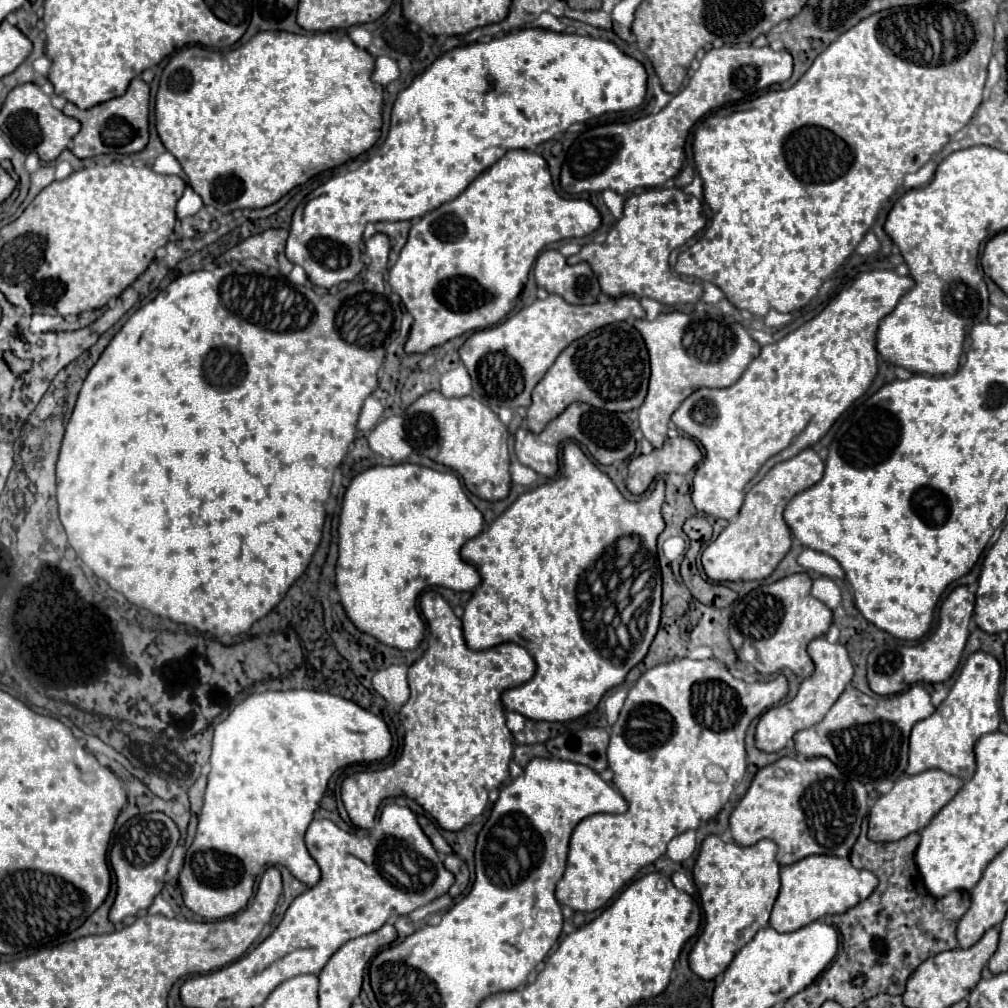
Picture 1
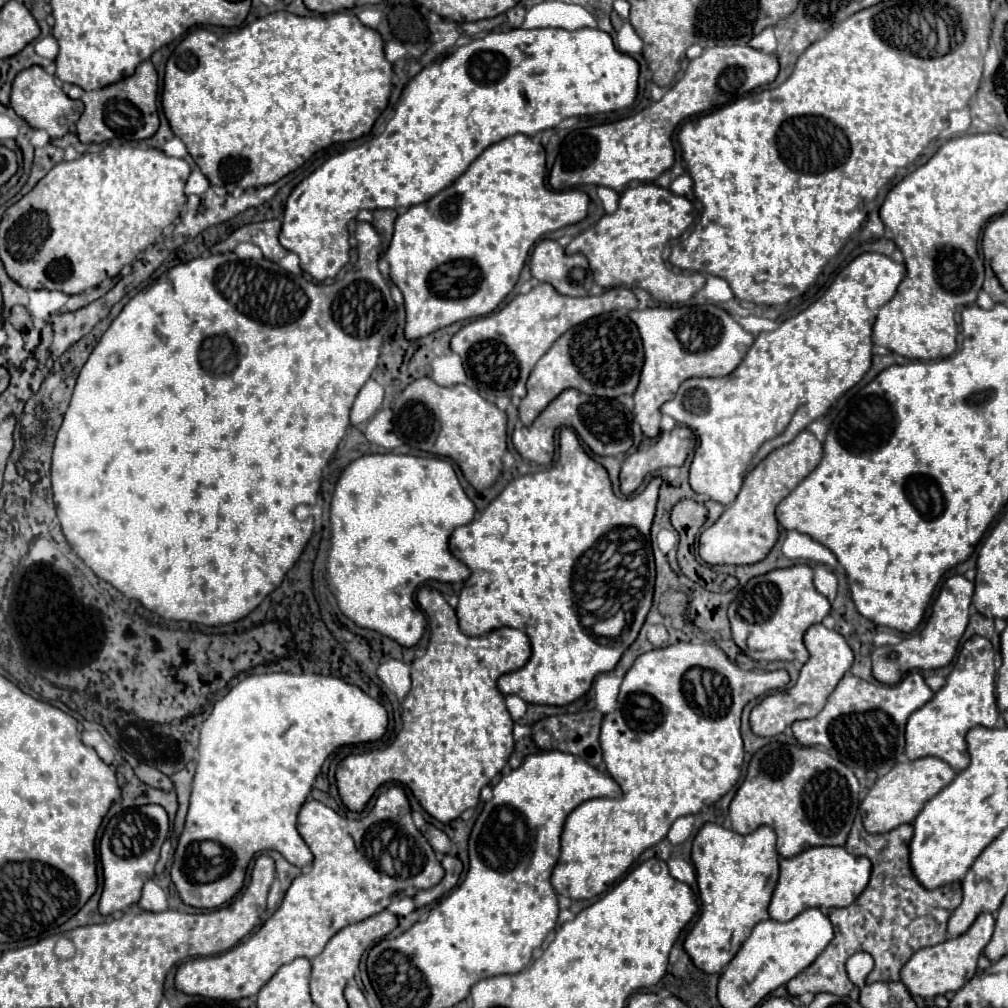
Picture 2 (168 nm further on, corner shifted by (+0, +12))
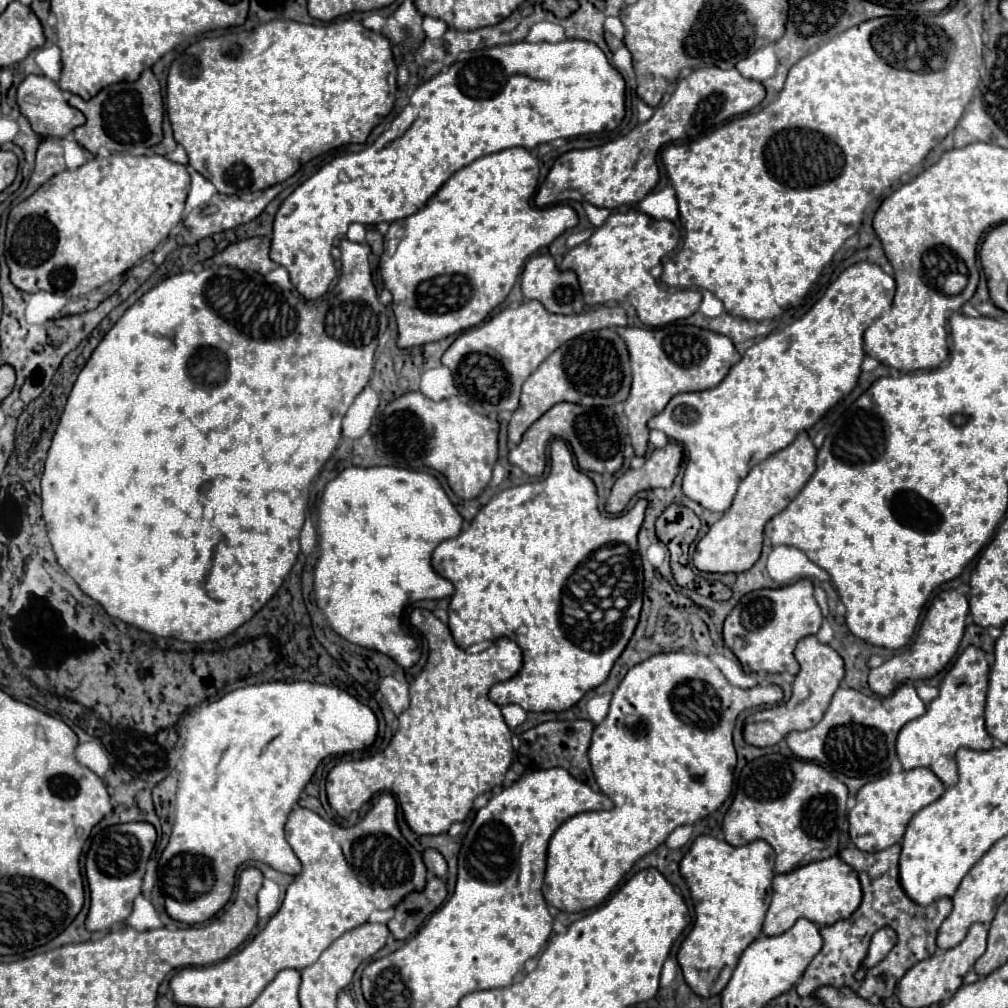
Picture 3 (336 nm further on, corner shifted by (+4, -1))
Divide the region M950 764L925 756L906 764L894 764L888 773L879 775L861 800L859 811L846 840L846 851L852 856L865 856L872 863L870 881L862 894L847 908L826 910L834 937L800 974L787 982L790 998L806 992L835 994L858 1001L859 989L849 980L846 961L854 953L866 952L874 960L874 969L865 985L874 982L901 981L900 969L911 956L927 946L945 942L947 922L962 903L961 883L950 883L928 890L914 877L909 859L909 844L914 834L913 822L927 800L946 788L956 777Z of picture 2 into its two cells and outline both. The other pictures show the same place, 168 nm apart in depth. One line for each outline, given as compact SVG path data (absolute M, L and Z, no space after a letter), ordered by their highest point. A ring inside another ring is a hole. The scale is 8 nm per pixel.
M934 756L917 758L906 764L894 764L888 773L879 775L870 786L868 794L861 800L859 811L866 832L883 834L903 824L913 825L926 801L946 788L946 785L954 780L956 773L950 764Z
M858 813L846 840L846 851L852 856L865 856L872 863L870 881L862 894L847 908L826 910L834 937L800 974L787 982L790 998L797 999L806 992L835 994L858 1001L859 989L849 980L846 961L854 953L866 952L874 960L874 969L868 974L865 985L874 982L901 981L900 969L911 956L927 946L945 942L947 922L952 912L962 903L961 883L950 883L928 890L914 877L909 859L909 844L914 834L913 825L903 824L883 834L869 834Z

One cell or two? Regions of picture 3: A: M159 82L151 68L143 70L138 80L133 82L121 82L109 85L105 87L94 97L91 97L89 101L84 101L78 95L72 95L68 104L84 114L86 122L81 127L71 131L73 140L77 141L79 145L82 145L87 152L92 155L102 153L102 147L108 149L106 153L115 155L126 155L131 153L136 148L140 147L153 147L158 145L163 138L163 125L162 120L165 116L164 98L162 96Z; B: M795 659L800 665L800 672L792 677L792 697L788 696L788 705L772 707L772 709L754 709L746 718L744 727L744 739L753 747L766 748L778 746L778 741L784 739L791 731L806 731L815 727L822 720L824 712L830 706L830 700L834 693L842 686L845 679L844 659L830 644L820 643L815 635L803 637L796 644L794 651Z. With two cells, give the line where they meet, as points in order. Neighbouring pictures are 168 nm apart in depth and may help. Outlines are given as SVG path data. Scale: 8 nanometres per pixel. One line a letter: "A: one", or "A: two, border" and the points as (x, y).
A: one
B: one

